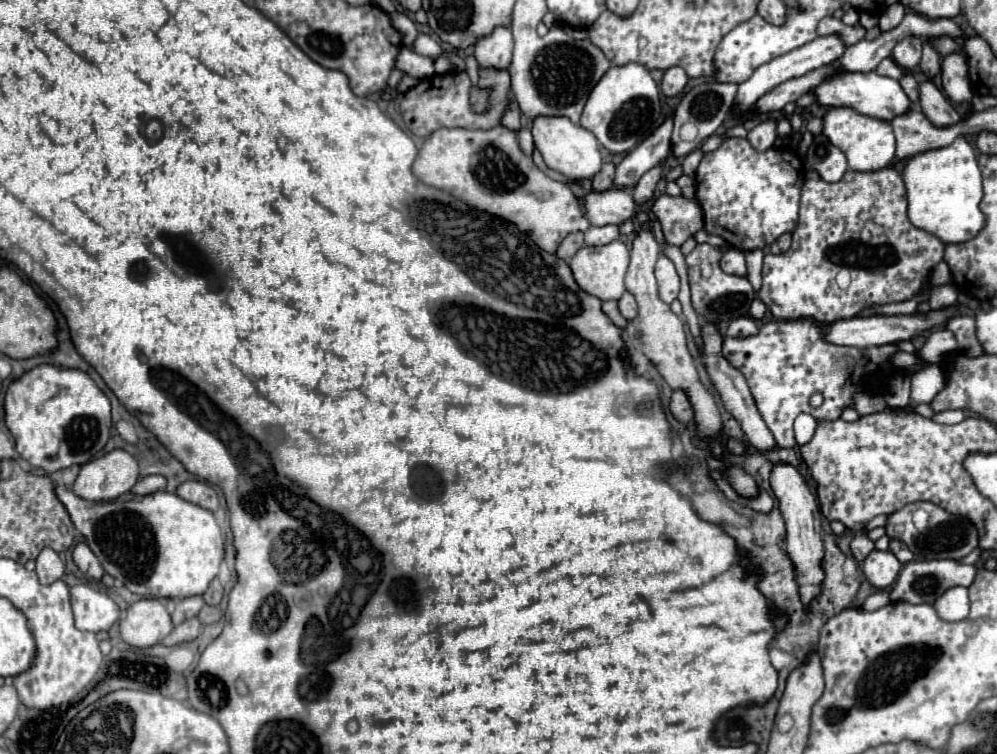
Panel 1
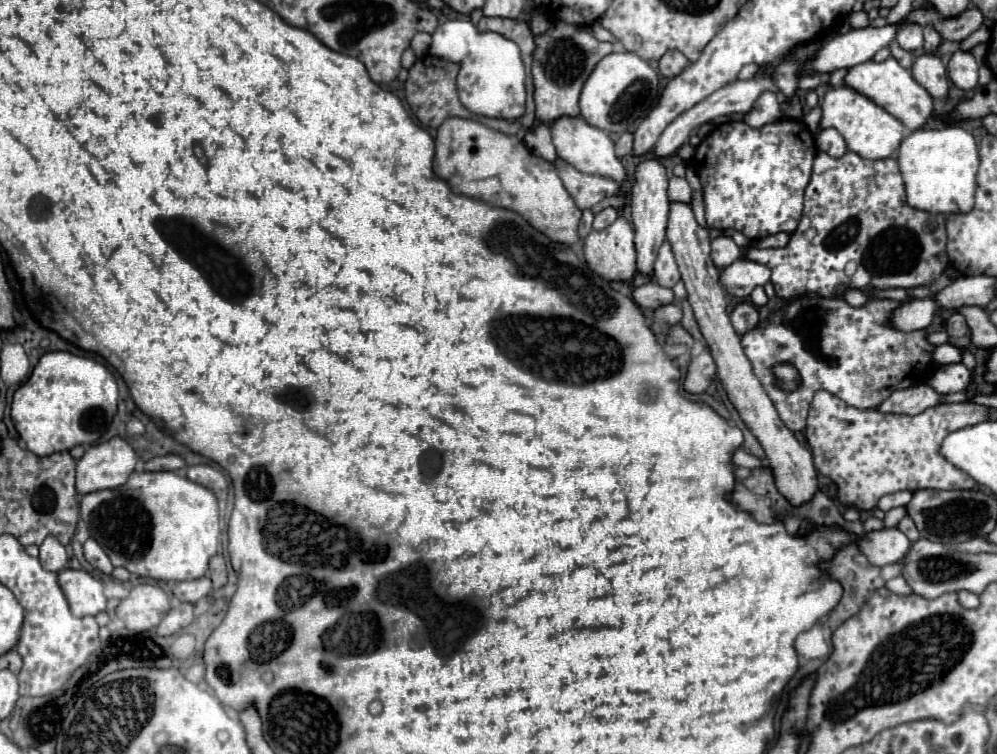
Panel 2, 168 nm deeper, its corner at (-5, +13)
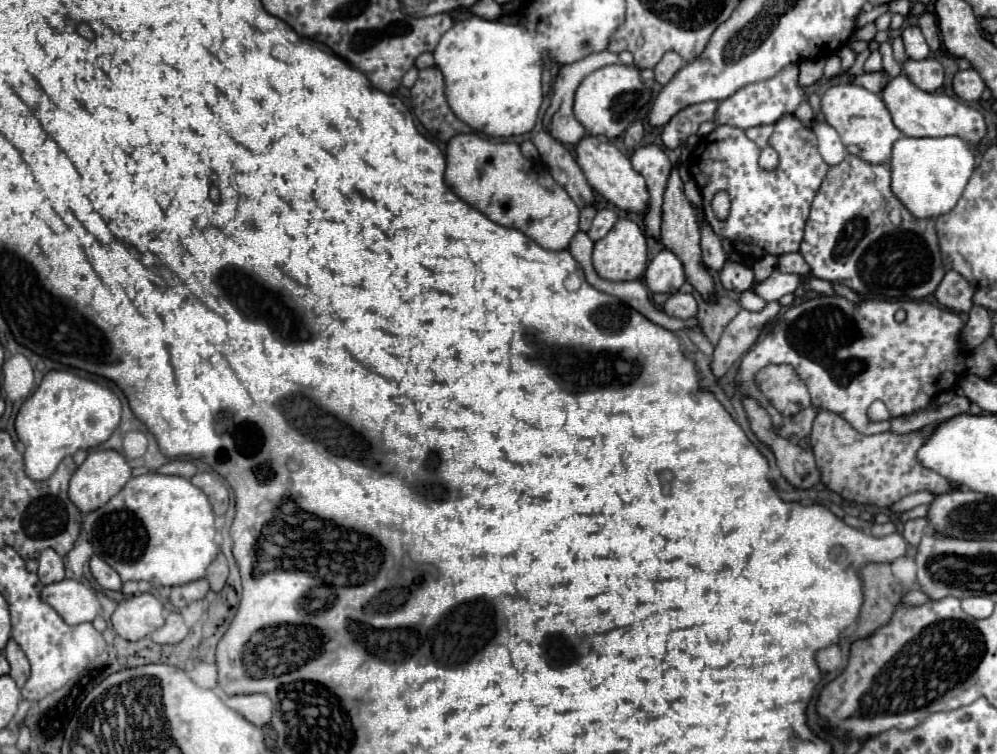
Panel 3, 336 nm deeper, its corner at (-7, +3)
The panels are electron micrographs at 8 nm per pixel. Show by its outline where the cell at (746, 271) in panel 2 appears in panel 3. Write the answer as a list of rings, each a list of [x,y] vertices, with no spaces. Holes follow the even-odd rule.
[[[775,270],[767,280],[753,284],[751,290],[757,296],[761,296],[765,302],[773,302],[785,294],[795,292],[795,288],[799,286],[799,280],[801,280],[801,276],[797,276],[797,274],[785,274],[785,272]]]

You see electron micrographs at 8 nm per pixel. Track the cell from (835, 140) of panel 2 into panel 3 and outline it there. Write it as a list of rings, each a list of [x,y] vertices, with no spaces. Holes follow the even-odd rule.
[[[815,122],[813,132],[819,142],[819,154],[829,166],[839,164],[847,156],[847,150],[845,150],[839,134],[827,122]]]

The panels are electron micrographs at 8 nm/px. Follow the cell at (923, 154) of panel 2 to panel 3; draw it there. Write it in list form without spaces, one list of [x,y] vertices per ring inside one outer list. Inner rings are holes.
[[[907,138],[893,144],[891,190],[915,218],[939,218],[955,208],[973,174],[975,156],[971,146],[957,138]]]

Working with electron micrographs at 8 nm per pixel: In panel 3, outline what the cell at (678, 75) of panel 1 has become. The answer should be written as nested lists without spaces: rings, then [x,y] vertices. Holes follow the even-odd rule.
[[[667,52],[663,58],[661,58],[661,62],[655,66],[655,80],[661,84],[661,86],[665,86],[677,72],[679,72],[679,68],[683,66],[685,62],[683,62],[683,58],[677,54],[677,52]]]

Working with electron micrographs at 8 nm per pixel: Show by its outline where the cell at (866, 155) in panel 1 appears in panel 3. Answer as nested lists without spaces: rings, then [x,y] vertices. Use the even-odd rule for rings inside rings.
[[[853,84],[831,86],[821,96],[821,112],[825,114],[825,120],[841,136],[847,152],[869,164],[887,164],[891,160],[893,144],[903,136],[891,122],[891,116],[879,94],[873,94],[861,86]]]

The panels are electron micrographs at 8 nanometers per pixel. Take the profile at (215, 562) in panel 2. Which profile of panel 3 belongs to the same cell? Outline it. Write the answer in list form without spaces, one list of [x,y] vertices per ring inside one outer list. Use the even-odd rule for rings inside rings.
[[[223,554],[217,556],[217,560],[213,560],[213,564],[209,566],[209,572],[207,572],[207,580],[211,584],[211,590],[213,592],[219,592],[225,582],[227,582],[227,576],[229,576],[229,568],[227,568],[227,560]]]

